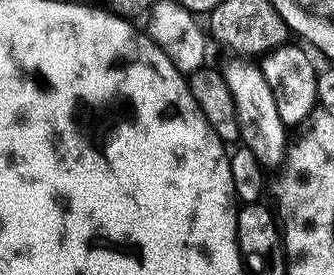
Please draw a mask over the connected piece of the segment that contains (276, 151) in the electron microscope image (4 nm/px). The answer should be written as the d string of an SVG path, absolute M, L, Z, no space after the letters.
M233 56L223 66L227 80L227 88L231 88L231 96L235 96L235 112L237 123L241 129L240 141L250 149L261 162L262 167L280 167L285 160L287 149L287 128L283 120L279 120L279 108L275 108L275 96L263 76L260 65L245 56Z

